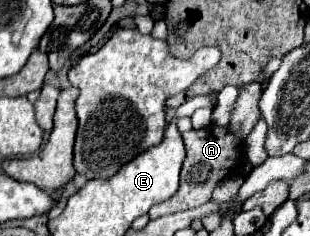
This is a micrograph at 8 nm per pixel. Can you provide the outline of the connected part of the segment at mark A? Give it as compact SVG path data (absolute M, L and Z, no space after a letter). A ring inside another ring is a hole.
M209 125L207 129L199 129L199 131L191 129L191 131L183 133L183 141L185 141L187 157L185 157L183 169L181 169L181 185L179 185L177 193L171 199L167 199L159 205L153 205L149 209L151 219L157 219L157 217L163 217L167 213L177 213L177 211L185 211L185 209L207 203L211 199L213 189L219 185L219 181L225 179L227 173L233 169L233 165L241 163L241 157L243 157L241 155L243 147L235 139L231 127Z

